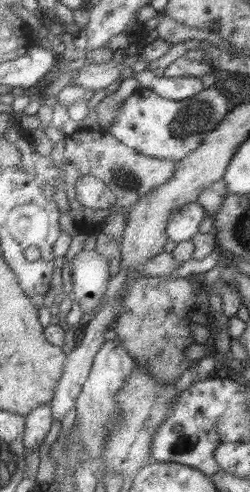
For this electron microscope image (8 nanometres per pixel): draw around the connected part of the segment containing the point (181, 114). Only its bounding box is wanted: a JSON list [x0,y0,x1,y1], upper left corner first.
[105,84,228,161]

